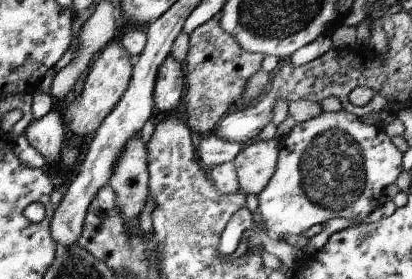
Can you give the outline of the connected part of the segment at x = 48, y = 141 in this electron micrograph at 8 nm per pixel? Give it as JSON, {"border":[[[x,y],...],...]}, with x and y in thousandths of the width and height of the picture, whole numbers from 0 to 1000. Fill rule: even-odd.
{"border":[[[124,394],[104,423],[75,437],[58,473],[70,516],[100,548],[114,599],[136,595],[146,573],[146,538],[158,495],[153,412]]]}

